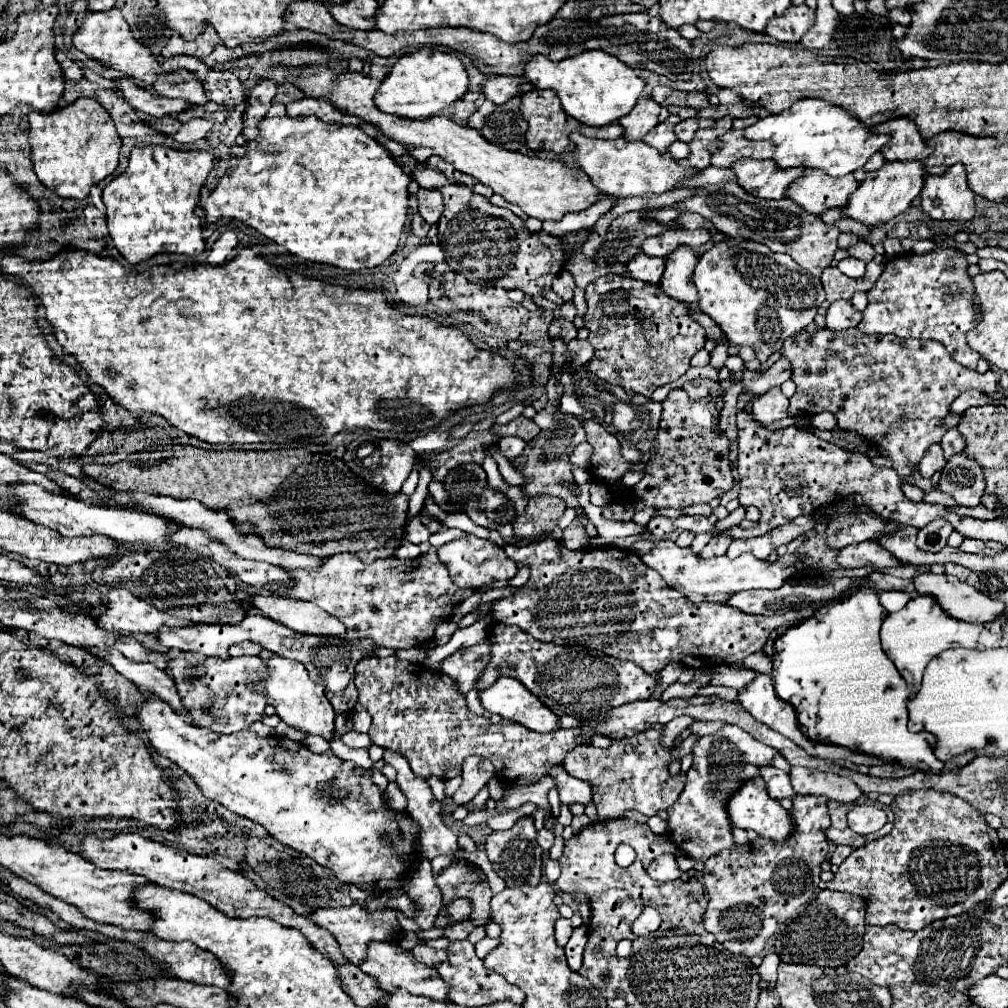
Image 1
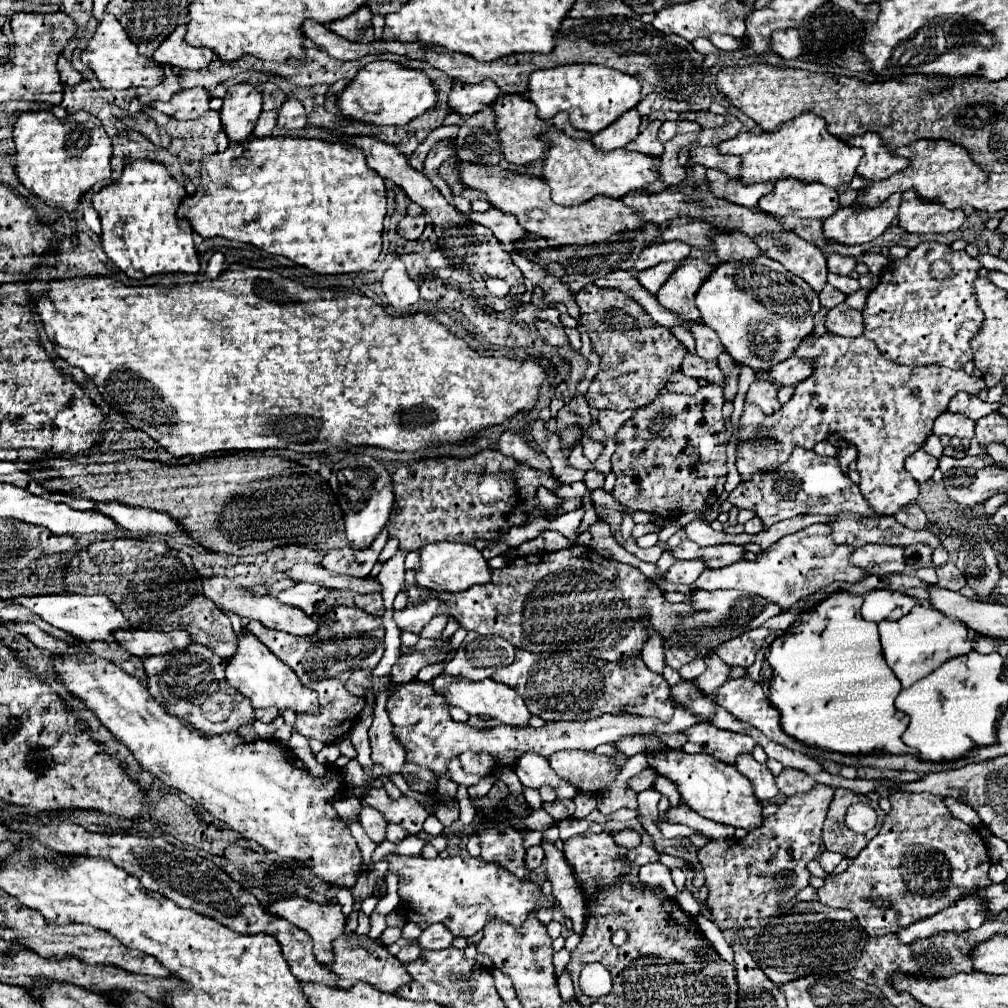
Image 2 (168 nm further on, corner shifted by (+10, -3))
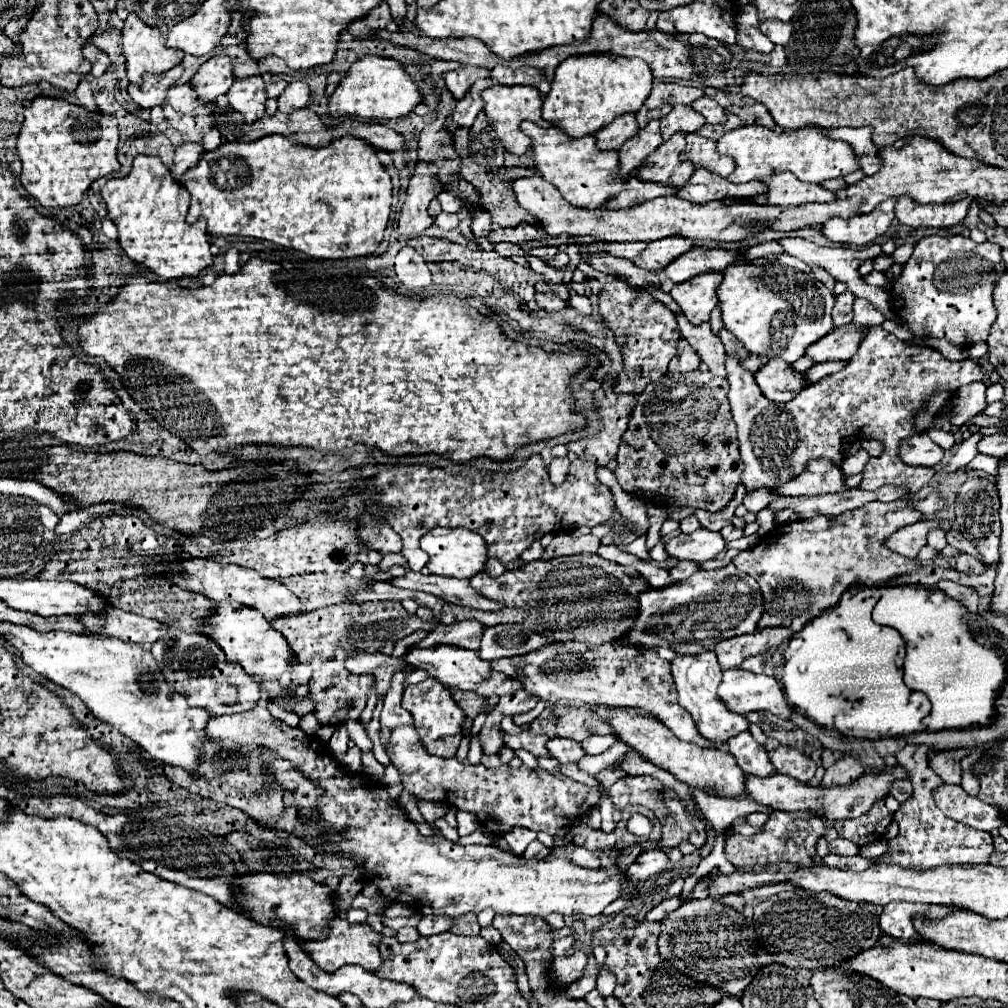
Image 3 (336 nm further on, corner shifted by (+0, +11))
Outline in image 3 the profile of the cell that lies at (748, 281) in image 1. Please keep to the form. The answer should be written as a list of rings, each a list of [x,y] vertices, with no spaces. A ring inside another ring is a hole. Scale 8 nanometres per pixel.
[[[789,254],[731,266],[723,274],[717,296],[725,328],[757,356],[783,358],[793,364],[805,356],[805,350],[811,344],[835,328],[831,318],[835,296],[813,278],[813,272],[805,262]]]

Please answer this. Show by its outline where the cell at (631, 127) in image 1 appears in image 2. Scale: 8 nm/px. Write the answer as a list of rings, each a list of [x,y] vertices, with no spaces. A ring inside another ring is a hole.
[[[631,108],[631,112],[625,112],[625,116],[619,116],[619,120],[609,124],[603,132],[595,134],[591,142],[601,150],[615,150],[635,140],[639,134],[639,126],[641,126],[641,116],[635,108]]]

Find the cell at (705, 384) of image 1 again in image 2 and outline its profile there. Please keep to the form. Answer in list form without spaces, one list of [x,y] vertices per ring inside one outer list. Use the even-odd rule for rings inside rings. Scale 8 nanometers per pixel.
[[[677,370],[671,380],[667,382],[669,392],[679,392],[679,394],[695,394],[699,390],[699,384],[695,378],[685,376],[681,370]]]

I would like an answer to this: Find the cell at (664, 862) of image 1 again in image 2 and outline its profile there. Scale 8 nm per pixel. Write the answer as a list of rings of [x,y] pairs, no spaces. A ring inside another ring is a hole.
[[[653,862],[653,864],[641,866],[639,878],[643,880],[643,884],[651,884],[653,888],[663,888],[669,898],[673,898],[677,894],[677,888],[675,888],[675,884],[671,880],[671,872],[661,862]]]

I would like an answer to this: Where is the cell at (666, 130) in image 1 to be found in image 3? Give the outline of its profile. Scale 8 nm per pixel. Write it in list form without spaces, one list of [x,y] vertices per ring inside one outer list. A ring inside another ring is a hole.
[[[651,120],[643,130],[639,130],[639,134],[635,134],[633,138],[629,138],[629,142],[625,142],[619,150],[619,174],[621,178],[629,176],[631,170],[635,170],[637,166],[641,166],[641,162],[657,148],[661,146],[661,130],[659,130],[659,120]]]

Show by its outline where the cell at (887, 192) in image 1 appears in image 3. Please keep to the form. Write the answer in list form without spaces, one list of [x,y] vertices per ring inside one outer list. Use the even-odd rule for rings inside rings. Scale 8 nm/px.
[[[889,198],[889,200],[881,202],[881,206],[877,206],[877,210],[873,210],[867,216],[861,214],[861,216],[853,216],[849,220],[831,218],[823,224],[821,232],[825,238],[829,238],[831,242],[841,244],[841,246],[867,246],[889,230],[891,222],[895,218],[895,214],[893,214],[895,202],[897,202],[897,198]]]

